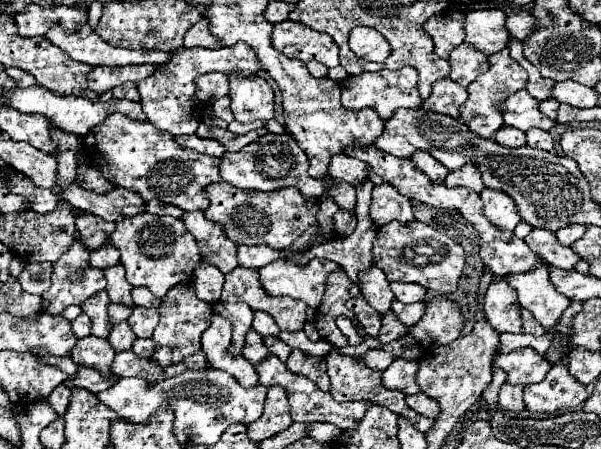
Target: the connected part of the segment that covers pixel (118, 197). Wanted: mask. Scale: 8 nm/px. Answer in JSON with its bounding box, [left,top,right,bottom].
[62,181,146,221]

